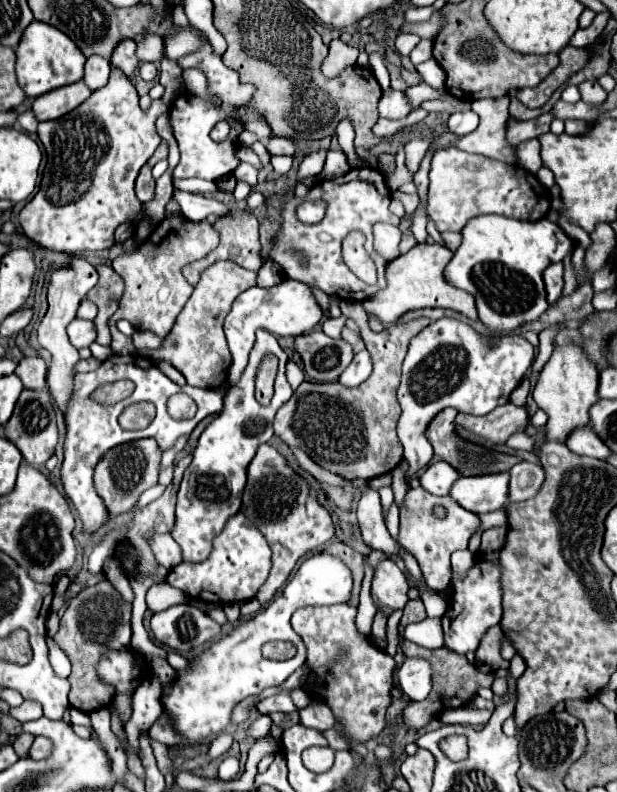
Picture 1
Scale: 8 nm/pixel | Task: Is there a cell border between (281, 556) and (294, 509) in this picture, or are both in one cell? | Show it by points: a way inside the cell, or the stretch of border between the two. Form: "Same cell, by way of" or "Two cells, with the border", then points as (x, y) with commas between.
Same cell, by way of (292, 559)

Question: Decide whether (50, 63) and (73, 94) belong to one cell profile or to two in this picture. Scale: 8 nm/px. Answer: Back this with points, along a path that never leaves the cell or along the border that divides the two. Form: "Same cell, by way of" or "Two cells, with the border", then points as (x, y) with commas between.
Two cells, with the border (31, 100), (44, 95), (44, 93), (49, 93), (60, 87), (83, 80)

